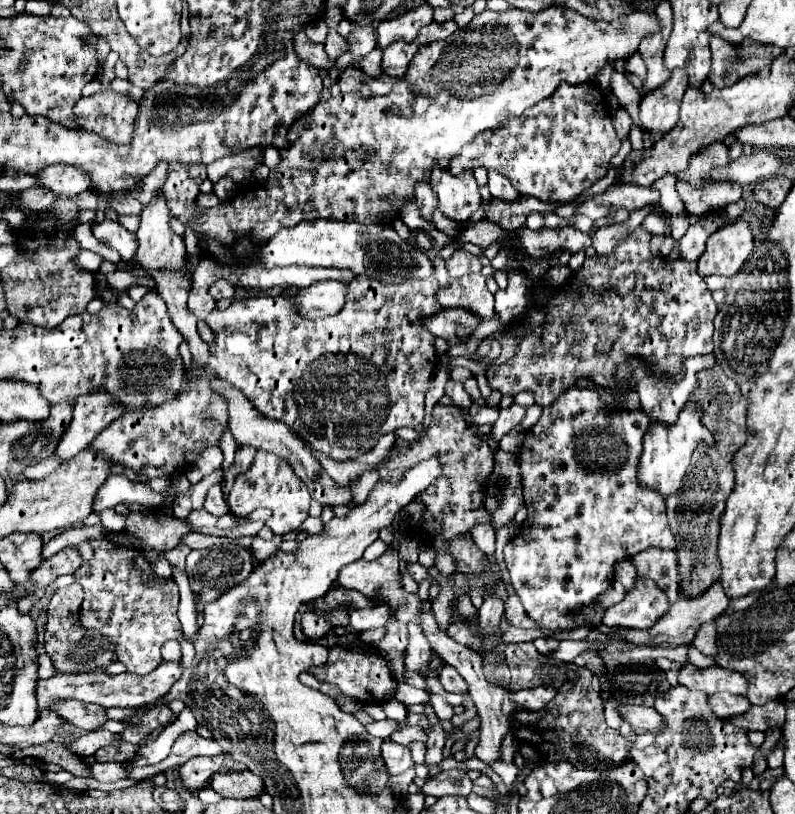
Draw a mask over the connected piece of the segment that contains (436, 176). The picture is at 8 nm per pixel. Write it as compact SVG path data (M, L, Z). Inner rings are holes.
M434 166L432 188L438 194L440 210L452 220L466 220L462 216L464 208L480 208L482 196L476 186L476 178L471 170L465 170L458 176L452 176L448 170Z

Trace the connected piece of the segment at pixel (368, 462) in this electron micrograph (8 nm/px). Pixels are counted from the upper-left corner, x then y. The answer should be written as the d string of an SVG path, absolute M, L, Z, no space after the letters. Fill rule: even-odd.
M388 432L378 440L378 444L370 452L366 452L354 460L346 460L346 462L334 462L332 458L318 454L318 450L310 450L310 454L314 454L314 458L318 458L318 462L326 470L326 474L330 474L330 478L334 478L334 482L338 486L350 486L350 484L358 482L358 478L366 470L370 470L370 466L374 468L382 458L386 458L386 452L392 448L394 442L396 442L396 434Z

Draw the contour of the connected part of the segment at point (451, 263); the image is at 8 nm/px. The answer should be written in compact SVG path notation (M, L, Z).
M458 248L452 254L452 258L446 260L446 270L448 270L450 278L460 278L460 276L466 276L472 270L482 270L482 264L480 264L478 256L470 254L464 248Z

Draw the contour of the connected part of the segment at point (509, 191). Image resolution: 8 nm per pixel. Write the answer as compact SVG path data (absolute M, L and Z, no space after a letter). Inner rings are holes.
M496 170L488 172L488 188L490 188L490 194L498 200L506 200L506 202L520 200L520 194L512 188L510 180L504 178L502 174L498 174Z

